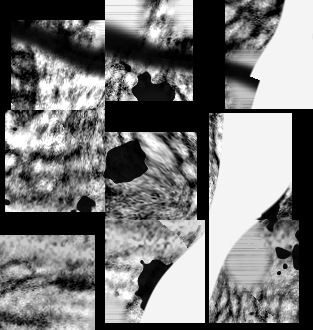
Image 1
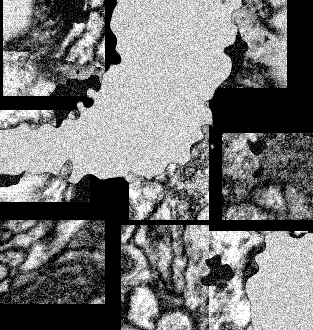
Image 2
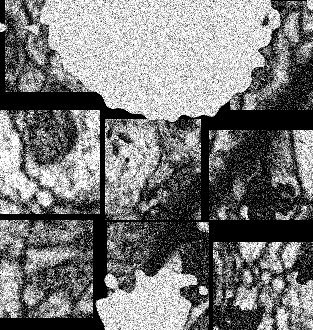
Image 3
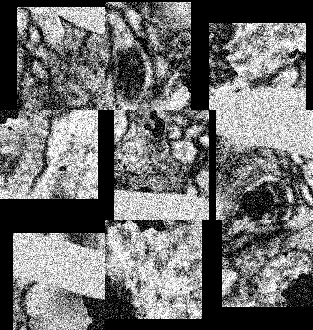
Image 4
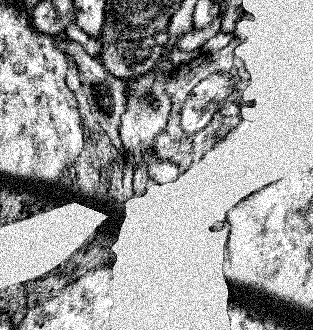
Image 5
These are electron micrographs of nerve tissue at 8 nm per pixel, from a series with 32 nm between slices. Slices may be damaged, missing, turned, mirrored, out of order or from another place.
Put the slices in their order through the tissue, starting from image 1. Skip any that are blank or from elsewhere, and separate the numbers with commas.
1, 2, 3, 5, 4

